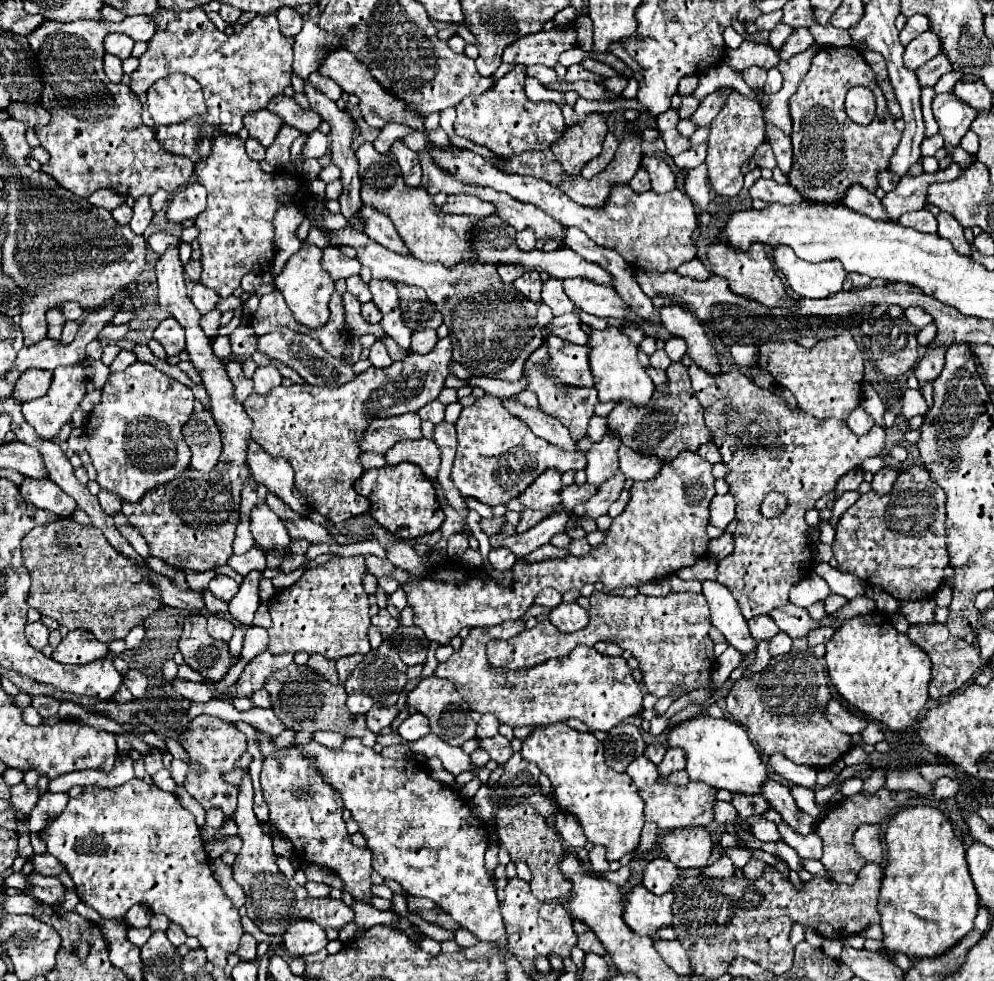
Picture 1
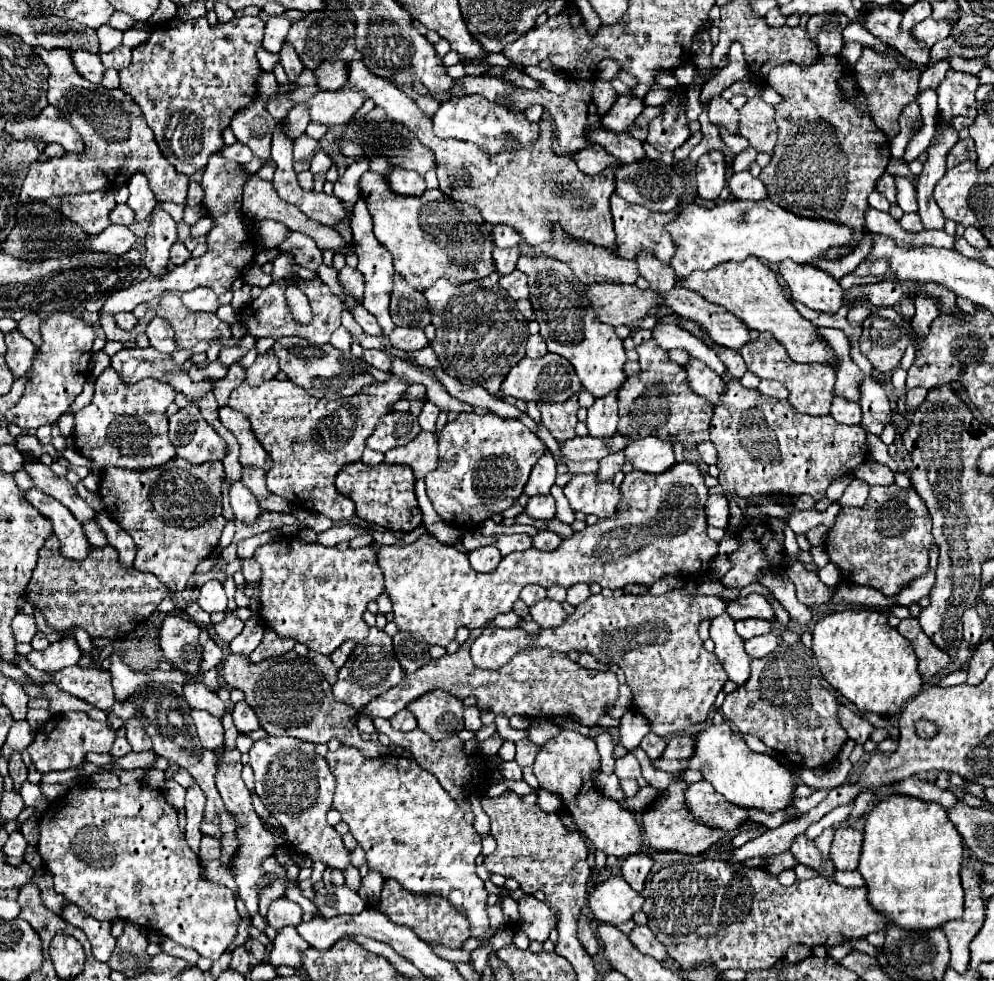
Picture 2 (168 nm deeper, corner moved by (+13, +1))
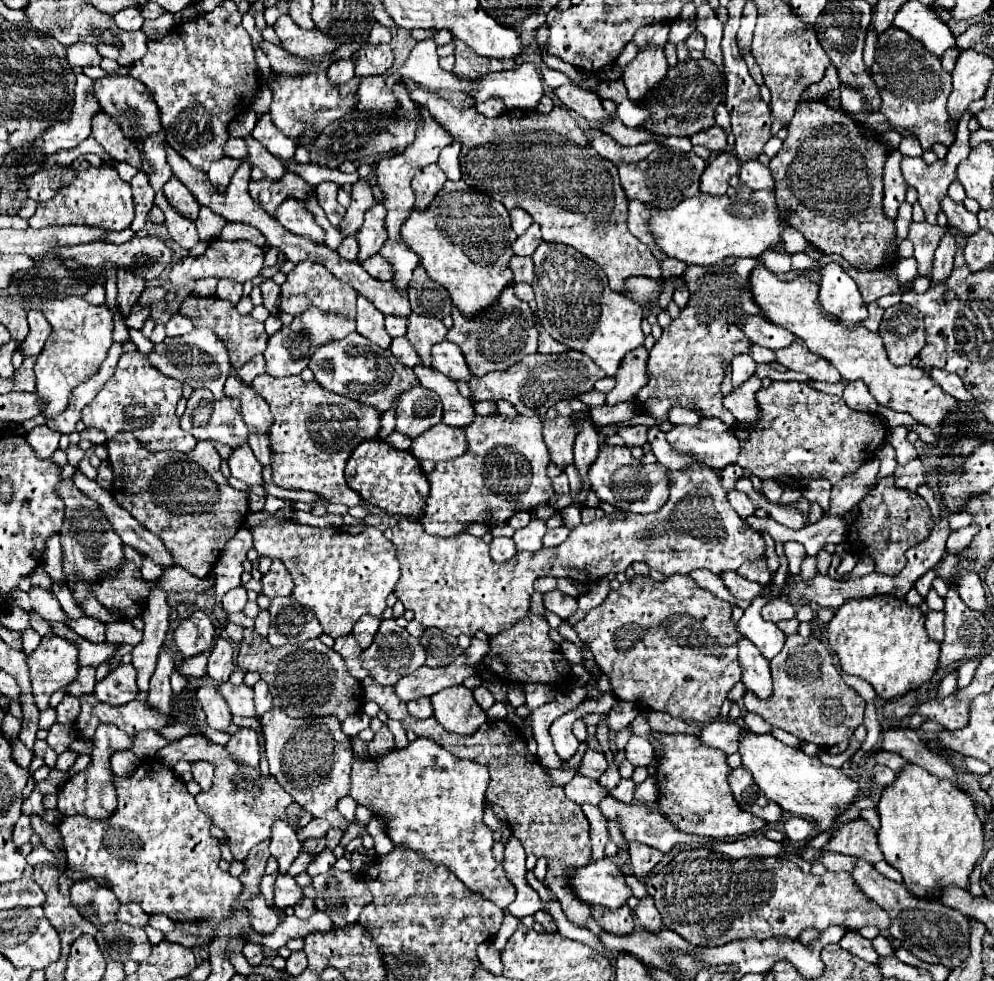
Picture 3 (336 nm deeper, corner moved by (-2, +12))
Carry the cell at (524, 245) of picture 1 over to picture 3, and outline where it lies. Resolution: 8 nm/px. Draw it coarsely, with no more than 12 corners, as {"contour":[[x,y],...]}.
{"contour":[[513,208],[511,228],[521,236],[533,222],[521,208]]}

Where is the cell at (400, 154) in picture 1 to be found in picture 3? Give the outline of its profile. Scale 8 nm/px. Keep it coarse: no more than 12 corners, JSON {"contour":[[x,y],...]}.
{"contour":[[437,164],[411,180],[415,208],[427,208],[447,178]]}

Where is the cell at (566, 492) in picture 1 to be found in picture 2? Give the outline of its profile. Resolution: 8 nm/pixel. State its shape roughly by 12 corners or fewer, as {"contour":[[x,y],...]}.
{"contour":[[596,473],[572,475],[564,495],[574,511],[612,517],[620,489]]}

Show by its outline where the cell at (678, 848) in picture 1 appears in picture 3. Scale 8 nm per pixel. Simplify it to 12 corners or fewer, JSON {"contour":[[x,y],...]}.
{"contour":[[657,734],[657,802],[681,832],[735,838],[767,824],[739,810],[725,754]]}

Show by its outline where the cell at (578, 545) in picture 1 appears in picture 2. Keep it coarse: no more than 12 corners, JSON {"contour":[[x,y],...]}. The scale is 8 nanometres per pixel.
{"contour":[[538,531],[532,547],[552,551],[562,543],[562,537],[550,531]]}

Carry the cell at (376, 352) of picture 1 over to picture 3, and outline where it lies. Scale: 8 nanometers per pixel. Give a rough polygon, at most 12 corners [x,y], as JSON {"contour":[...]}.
{"contour":[[393,338],[391,354],[405,366],[419,364],[411,342]]}

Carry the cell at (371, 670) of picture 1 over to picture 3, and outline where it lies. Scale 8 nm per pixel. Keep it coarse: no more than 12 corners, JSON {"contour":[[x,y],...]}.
{"contour":[[383,620],[359,656],[381,686],[425,664],[419,640]]}

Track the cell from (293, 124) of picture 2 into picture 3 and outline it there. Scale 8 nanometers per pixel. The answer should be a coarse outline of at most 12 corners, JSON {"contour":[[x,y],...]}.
{"contour":[[351,58],[339,60],[327,70],[329,84],[337,86],[355,76]]}

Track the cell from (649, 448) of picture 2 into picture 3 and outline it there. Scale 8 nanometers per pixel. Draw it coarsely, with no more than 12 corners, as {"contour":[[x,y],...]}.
{"contour":[[717,418],[667,432],[673,450],[723,470],[739,454],[735,430]]}

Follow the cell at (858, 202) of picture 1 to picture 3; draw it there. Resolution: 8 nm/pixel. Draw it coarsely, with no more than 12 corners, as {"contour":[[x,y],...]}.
{"contour":[[911,222],[921,276],[929,274],[933,252],[947,226]]}

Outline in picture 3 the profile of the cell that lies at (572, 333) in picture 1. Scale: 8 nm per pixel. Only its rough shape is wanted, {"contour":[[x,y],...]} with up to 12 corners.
{"contour":[[547,332],[539,334],[539,352],[557,354],[567,348]]}

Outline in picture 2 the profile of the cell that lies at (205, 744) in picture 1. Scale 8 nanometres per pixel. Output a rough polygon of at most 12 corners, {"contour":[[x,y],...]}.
{"contour":[[192,711],[200,743],[216,751],[224,743],[222,721]]}

